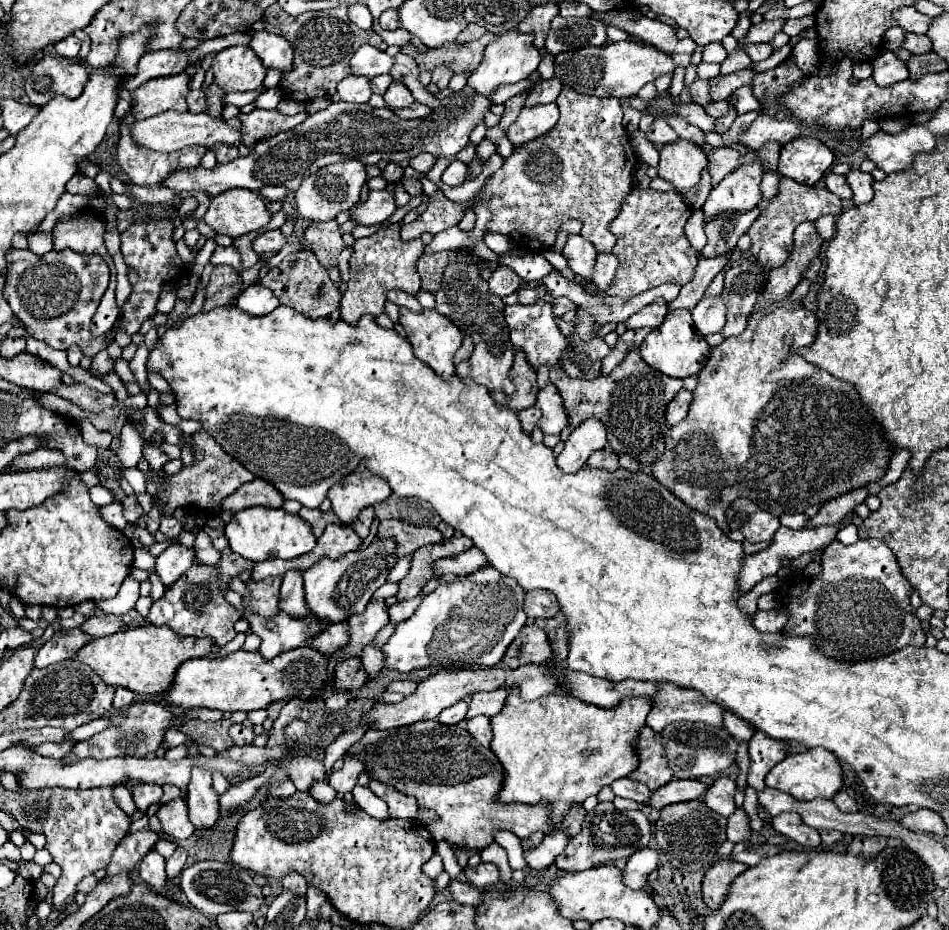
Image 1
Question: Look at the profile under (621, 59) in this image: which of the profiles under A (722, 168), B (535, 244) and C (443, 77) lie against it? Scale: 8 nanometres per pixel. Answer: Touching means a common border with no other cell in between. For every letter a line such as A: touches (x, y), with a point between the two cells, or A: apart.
A: apart
B: touches (590, 95)
C: apart

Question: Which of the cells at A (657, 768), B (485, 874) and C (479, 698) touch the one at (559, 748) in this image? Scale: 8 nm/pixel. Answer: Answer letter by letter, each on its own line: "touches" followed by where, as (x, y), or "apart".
A: touches (635, 750)
B: apart
C: touches (502, 706)

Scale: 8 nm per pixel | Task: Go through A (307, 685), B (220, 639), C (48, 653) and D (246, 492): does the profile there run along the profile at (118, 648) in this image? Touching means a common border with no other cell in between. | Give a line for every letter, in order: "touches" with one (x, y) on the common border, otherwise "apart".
A: touches (178, 667)
B: touches (179, 633)
C: touches (82, 647)
D: apart

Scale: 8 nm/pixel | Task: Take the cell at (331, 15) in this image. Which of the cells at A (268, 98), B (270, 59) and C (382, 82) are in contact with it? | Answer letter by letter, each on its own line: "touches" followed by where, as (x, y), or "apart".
A: touches (282, 90)
B: touches (288, 43)
C: apart

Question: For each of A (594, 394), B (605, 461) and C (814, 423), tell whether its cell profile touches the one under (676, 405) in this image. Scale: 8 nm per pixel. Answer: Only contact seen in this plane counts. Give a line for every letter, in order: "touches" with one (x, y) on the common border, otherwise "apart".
A: touches (667, 407)
B: apart
C: touches (688, 411)

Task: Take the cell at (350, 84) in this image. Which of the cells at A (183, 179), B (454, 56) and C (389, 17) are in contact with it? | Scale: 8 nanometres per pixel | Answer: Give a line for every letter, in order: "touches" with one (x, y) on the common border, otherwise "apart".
A: touches (353, 102)
B: apart
C: apart

